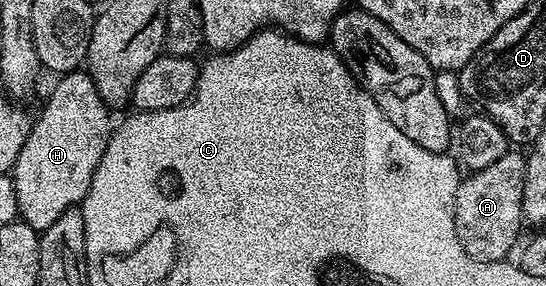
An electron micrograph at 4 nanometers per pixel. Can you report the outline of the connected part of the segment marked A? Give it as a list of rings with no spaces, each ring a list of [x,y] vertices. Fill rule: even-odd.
[[[509,149],[505,155],[498,157],[498,161],[494,161],[494,165],[486,165],[486,169],[465,174],[463,178],[461,178],[460,186],[456,188],[456,232],[458,233],[458,241],[462,245],[462,249],[466,249],[466,253],[470,257],[474,257],[483,263],[498,263],[507,260],[509,256],[511,256],[508,254],[511,253],[512,246],[514,246],[513,251],[517,246],[516,234],[519,233],[520,227],[522,228],[520,210],[522,209],[522,189],[524,188],[524,178],[526,177],[526,159],[523,154],[519,155],[516,151],[519,150]]]

